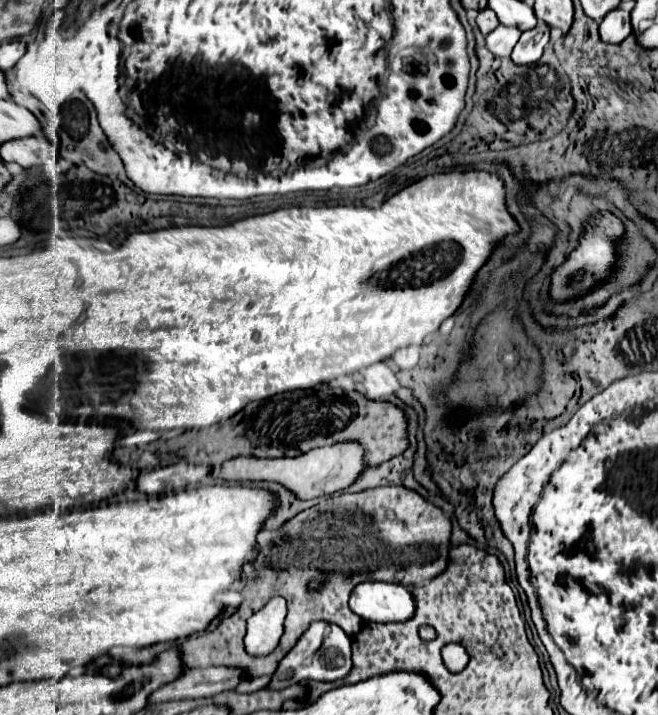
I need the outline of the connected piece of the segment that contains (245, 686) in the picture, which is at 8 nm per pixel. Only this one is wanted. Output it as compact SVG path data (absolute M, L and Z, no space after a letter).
M263 676L255 679L246 678L236 687L235 690L238 693L253 693L266 687L269 681L271 681L271 676Z

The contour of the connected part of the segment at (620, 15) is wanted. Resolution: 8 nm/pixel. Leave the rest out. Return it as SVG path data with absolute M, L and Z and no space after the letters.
M617 7L617 11L611 11L611 15L605 15L605 19L599 25L599 35L603 43L621 43L625 37L629 37L631 35L629 9Z

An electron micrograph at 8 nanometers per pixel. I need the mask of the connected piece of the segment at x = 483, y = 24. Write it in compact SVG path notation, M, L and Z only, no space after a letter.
M487 7L485 11L479 11L479 13L477 13L477 27L479 27L479 31L481 31L483 35L489 35L497 25L499 25L497 15L495 15L489 7Z

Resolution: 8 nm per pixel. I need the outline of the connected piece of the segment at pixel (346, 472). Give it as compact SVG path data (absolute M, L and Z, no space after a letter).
M337 443L331 447L319 447L299 457L285 459L255 459L255 457L235 457L225 461L213 473L225 481L273 481L287 487L297 499L319 497L325 493L341 491L349 487L365 469L363 449L357 443Z

